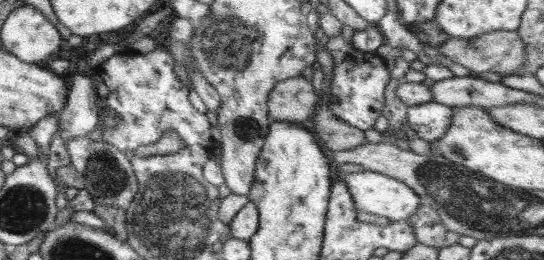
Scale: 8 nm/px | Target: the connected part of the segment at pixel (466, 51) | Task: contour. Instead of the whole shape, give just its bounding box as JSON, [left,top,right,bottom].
[436,30,526,75]

